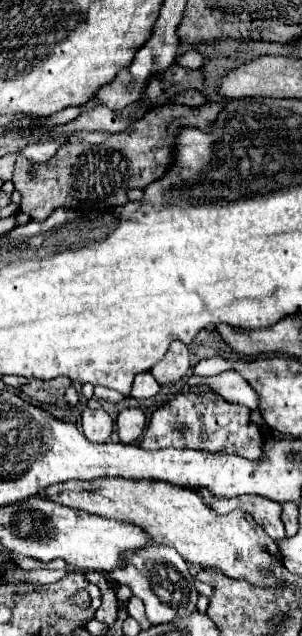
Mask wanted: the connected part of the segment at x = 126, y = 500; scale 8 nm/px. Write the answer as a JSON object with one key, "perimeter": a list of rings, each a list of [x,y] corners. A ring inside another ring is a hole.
{"perimeter":[[[98,478],[92,482],[60,482],[48,486],[44,496],[104,518],[132,522],[142,526],[154,544],[174,548],[188,564],[200,568],[218,568],[226,576],[246,580],[254,586],[280,586],[282,580],[274,576],[274,564],[282,560],[278,544],[258,526],[250,514],[234,510],[218,516],[208,508],[194,490],[170,486],[166,482],[150,480],[124,480],[124,478]]]}

